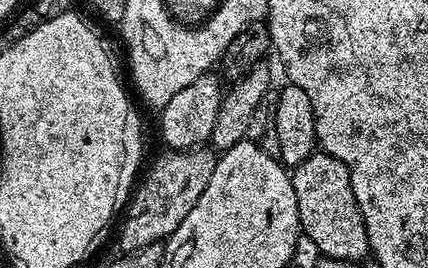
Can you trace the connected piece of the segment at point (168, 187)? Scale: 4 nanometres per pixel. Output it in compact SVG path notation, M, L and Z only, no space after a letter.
M169 149L164 153L166 154L161 158L153 160L148 171L143 171L138 185L131 191L132 203L129 204L128 215L120 226L121 251L137 250L146 248L146 244L164 242L175 232L178 224L186 220L190 208L198 204L198 196L202 196L202 192L206 192L206 184L210 184L210 176L217 160L217 155L211 149Z

